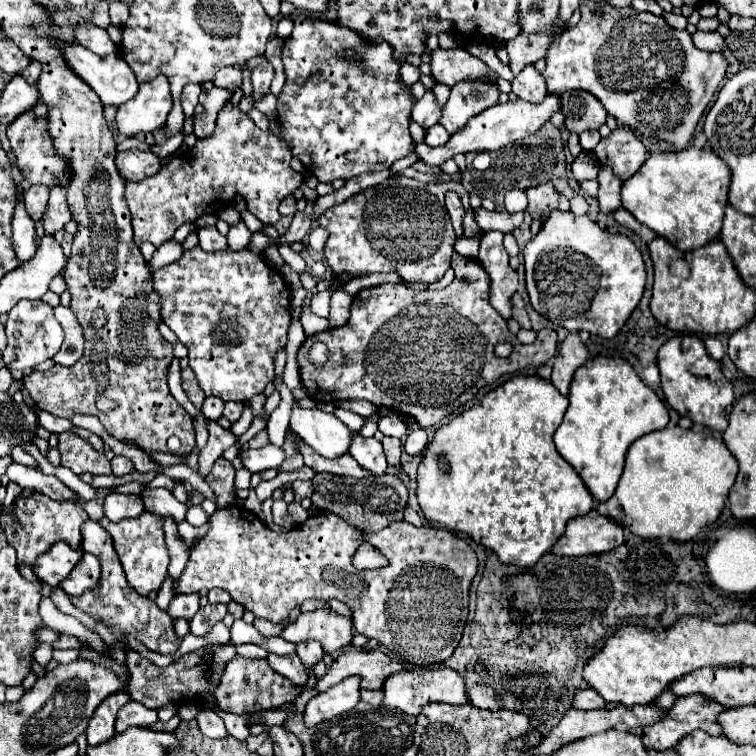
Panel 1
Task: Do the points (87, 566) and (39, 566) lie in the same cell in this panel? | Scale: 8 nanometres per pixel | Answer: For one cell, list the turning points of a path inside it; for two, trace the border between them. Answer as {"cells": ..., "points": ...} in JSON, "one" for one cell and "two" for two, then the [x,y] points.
{"cells":"two","points":[[58,587],[73,571],[77,562],[81,560],[83,551]]}

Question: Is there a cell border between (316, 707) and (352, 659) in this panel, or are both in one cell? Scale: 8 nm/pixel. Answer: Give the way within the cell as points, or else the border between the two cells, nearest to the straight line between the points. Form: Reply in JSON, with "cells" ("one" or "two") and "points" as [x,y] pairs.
{"cells":"two","points":[[320,693],[326,692],[335,684],[341,682],[341,680],[351,676],[358,676],[360,678],[360,689]]}

